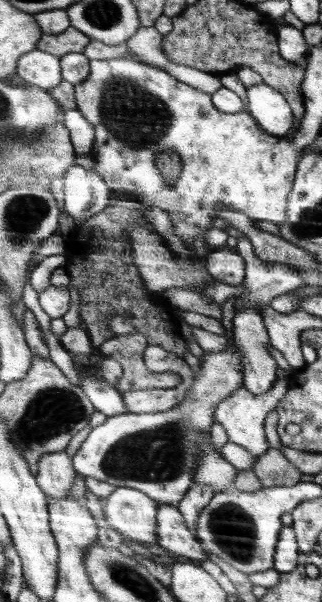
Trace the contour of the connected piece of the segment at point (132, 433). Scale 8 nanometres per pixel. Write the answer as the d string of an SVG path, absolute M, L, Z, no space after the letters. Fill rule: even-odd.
M232 340L222 351L204 351L199 369L188 387L188 394L173 409L108 416L102 425L91 429L72 459L77 475L107 481L116 488L141 491L163 504L179 504L189 493L195 471L199 470L197 444L203 434L210 434L216 407L244 385L242 351Z

